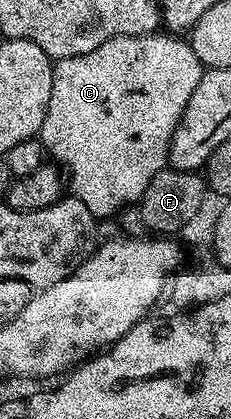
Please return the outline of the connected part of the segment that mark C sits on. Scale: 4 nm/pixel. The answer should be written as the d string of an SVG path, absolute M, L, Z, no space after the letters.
M160 33L111 38L106 44L98 44L94 52L61 58L52 67L50 104L38 141L67 171L66 178L74 197L82 200L98 220L118 213L131 202L132 205L139 203L150 180L168 166L168 145L174 128L205 72L191 45L180 39L183 37Z

